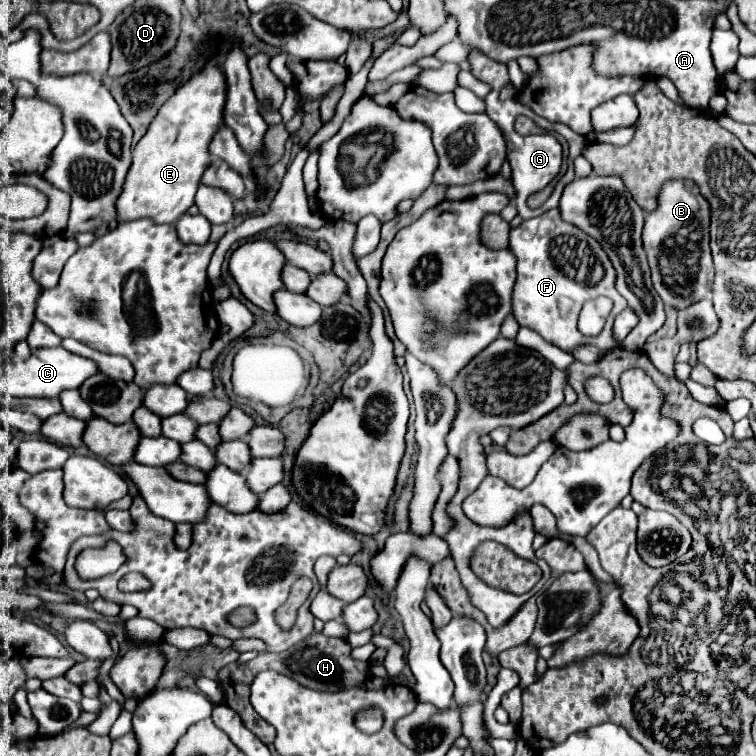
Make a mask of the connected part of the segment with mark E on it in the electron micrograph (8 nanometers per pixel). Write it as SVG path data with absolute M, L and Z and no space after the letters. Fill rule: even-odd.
M212 65L212 67L206 67L204 71L192 75L192 79L186 85L178 87L176 93L162 105L162 109L154 117L152 125L148 127L146 135L132 149L132 165L126 175L122 193L116 199L116 211L118 211L120 223L128 223L128 221L136 221L136 219L152 219L158 225L160 223L176 223L194 205L194 195L200 185L202 173L210 163L208 143L210 143L212 135L216 133L216 129L222 125L224 101L226 101L224 73Z

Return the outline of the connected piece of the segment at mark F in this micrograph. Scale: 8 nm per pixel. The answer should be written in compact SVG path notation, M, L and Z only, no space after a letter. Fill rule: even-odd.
M550 209L546 213L542 213L540 217L534 217L530 221L522 221L518 227L510 229L510 249L518 261L518 279L516 279L516 285L514 285L514 317L518 321L520 327L528 327L532 331L536 331L542 339L546 339L548 343L564 349L564 351L570 351L572 347L580 345L580 343L592 343L596 345L602 353L608 353L616 343L612 339L612 321L614 317L624 311L626 301L624 297L616 291L616 269L612 267L612 261L608 259L608 255L604 253L604 277L602 281L598 281L596 285L588 287L588 285L580 285L576 283L574 279L566 277L556 265L554 265L554 259L550 255L550 243L552 239L560 237L560 235L568 235L568 237L574 237L574 239L584 239L582 231L576 229L574 225L570 223L564 223L560 219L560 211L558 209ZM600 295L606 295L614 301L614 307L606 319L606 329L604 333L600 335L594 335L594 337L586 337L578 331L576 323L578 323L578 313L582 309L582 305L590 299L596 299Z

